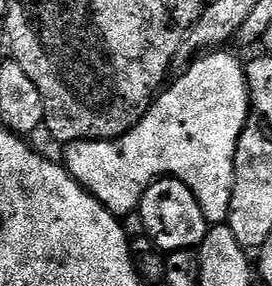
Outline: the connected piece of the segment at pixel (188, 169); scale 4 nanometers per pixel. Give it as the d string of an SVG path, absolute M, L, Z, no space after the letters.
M231 50L208 52L192 60L186 70L180 71L178 75L176 75L179 77L177 77L172 84L170 81L170 83L156 95L151 107L148 108L146 114L141 118L141 122L137 122L137 126L133 130L129 130L123 136L118 136L116 140L82 140L81 142L73 142L72 144L66 145L66 147L62 149L63 157L61 157L61 160L69 175L72 176L90 196L97 198L97 202L101 202L101 206L105 206L113 215L120 218L126 218L130 212L132 215L132 213L138 209L145 190L149 190L149 186L153 181L162 180L164 178L180 180L181 182L185 182L185 186L189 186L189 190L193 190L193 194L205 214L208 225L222 225L229 214L231 195L233 194L233 186L235 185L235 151L237 150L237 142L241 138L241 130L247 121L247 110L249 107L247 98L247 73L245 71L244 61L242 59L239 61L233 53L227 51Z

